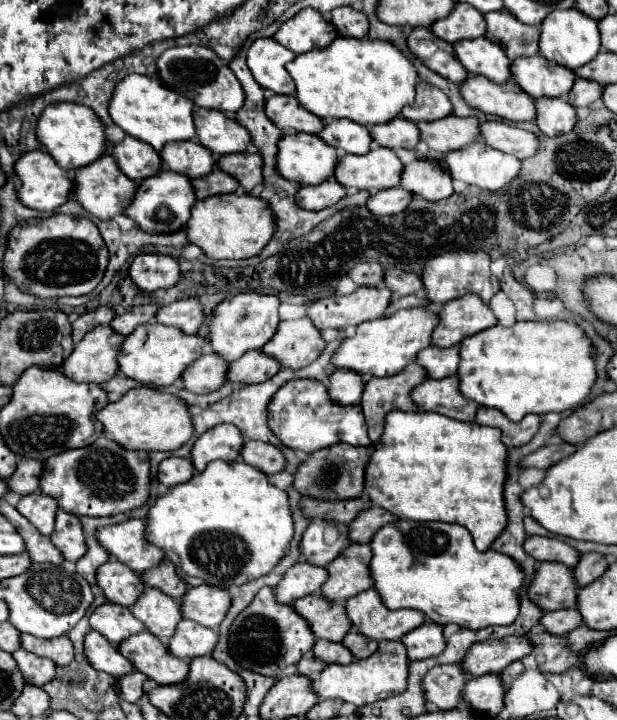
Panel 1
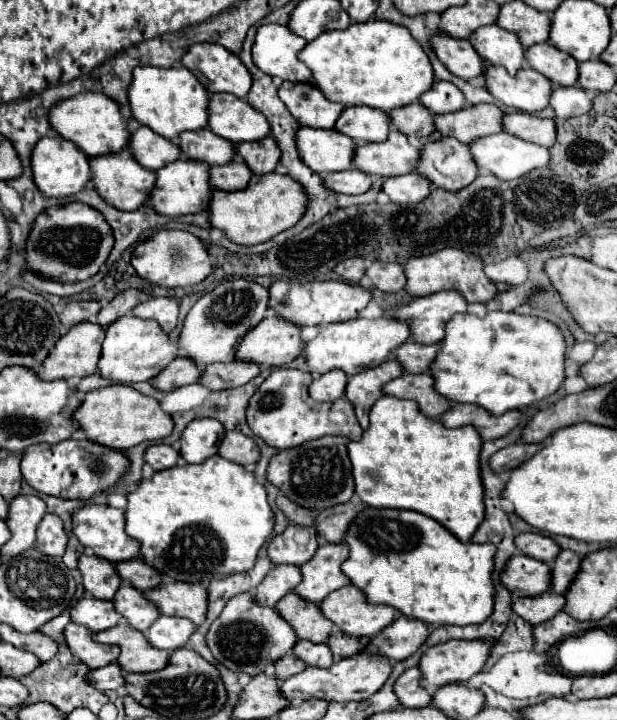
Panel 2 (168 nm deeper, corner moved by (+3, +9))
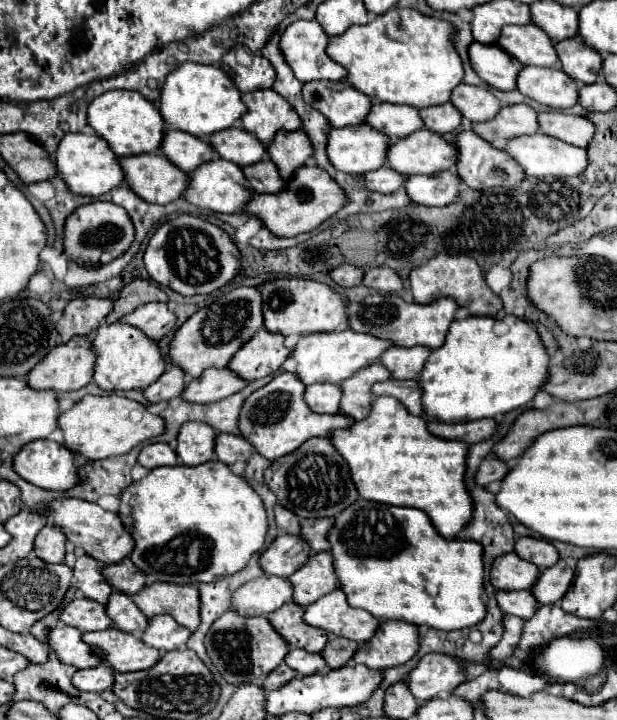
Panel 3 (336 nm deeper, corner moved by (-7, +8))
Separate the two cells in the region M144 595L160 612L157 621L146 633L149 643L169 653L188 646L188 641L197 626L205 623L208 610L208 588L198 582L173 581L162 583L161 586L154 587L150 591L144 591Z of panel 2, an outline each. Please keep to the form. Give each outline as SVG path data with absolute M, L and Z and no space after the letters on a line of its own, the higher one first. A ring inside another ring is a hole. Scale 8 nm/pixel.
M166 582L150 591L144 591L144 595L158 608L160 616L186 618L198 626L205 623L208 588L201 583Z
M159 616L146 633L151 645L169 653L188 646L188 641L198 625L186 618Z

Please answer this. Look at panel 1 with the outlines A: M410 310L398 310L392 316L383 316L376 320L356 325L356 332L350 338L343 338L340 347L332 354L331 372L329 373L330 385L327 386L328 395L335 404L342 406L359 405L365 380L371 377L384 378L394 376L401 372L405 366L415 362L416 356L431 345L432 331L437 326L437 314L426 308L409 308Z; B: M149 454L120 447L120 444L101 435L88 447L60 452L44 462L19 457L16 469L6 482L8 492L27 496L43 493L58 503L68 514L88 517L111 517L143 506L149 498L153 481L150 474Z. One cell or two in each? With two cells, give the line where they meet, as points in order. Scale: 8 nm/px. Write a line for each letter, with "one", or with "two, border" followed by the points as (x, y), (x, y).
A: two, border (332, 370), (339, 368), (351, 370), (359, 374), (364, 380)
B: two, border (43, 463), (38, 482), (39, 492)

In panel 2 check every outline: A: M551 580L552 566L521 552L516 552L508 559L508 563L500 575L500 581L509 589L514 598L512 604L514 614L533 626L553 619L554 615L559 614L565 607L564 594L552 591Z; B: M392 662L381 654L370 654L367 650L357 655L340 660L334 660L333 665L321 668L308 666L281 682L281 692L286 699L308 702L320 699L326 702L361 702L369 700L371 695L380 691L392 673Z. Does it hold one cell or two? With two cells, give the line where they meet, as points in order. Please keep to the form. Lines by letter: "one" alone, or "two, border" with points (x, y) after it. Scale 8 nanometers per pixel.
A: two, border (551, 590), (536, 596), (514, 598)
B: one

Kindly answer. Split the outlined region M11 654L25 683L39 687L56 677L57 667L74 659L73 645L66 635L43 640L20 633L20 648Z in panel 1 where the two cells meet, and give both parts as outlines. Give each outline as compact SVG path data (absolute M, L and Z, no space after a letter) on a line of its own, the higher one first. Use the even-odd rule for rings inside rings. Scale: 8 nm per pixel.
M20 633L20 647L32 652L32 655L52 660L57 667L69 665L74 659L73 645L66 635L43 640L30 634Z
M21 647L11 654L25 683L42 687L56 677L57 666L52 660L32 655L32 652L27 652Z

